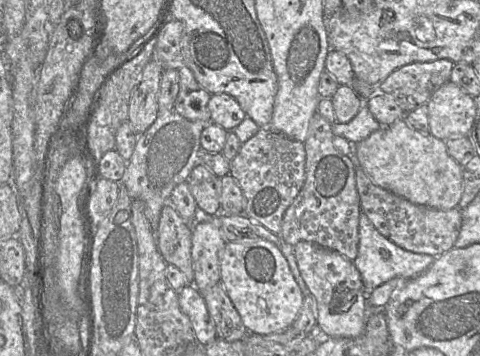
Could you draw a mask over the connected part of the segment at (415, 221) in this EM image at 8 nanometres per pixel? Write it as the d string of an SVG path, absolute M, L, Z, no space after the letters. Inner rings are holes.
M357 164L355 174L361 211L384 237L405 250L434 257L454 247L462 225L462 209L439 210L414 204L376 185Z

